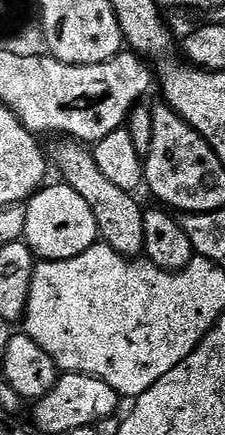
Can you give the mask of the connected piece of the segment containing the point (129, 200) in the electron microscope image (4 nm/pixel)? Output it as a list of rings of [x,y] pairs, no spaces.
[[[61,139],[58,142],[53,153],[51,149],[52,164],[53,161],[57,164],[57,169],[61,172],[60,180],[70,185],[75,191],[79,191],[79,195],[87,199],[91,211],[95,211],[95,223],[100,240],[125,257],[140,258],[145,251],[143,243],[145,209],[143,205],[136,201],[138,198],[134,194],[123,191],[123,187],[115,187],[111,179],[103,176],[99,171],[99,163],[95,163],[93,158],[92,148],[72,139]]]

